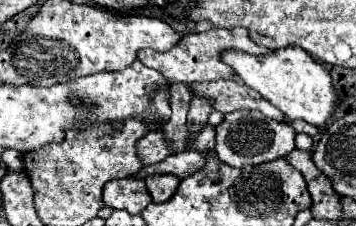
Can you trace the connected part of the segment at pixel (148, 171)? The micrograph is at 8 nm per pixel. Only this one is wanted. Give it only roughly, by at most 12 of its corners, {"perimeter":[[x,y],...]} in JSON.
{"perimeter":[[194,149],[142,167],[136,179],[170,173],[178,179],[206,167],[206,155]]}

